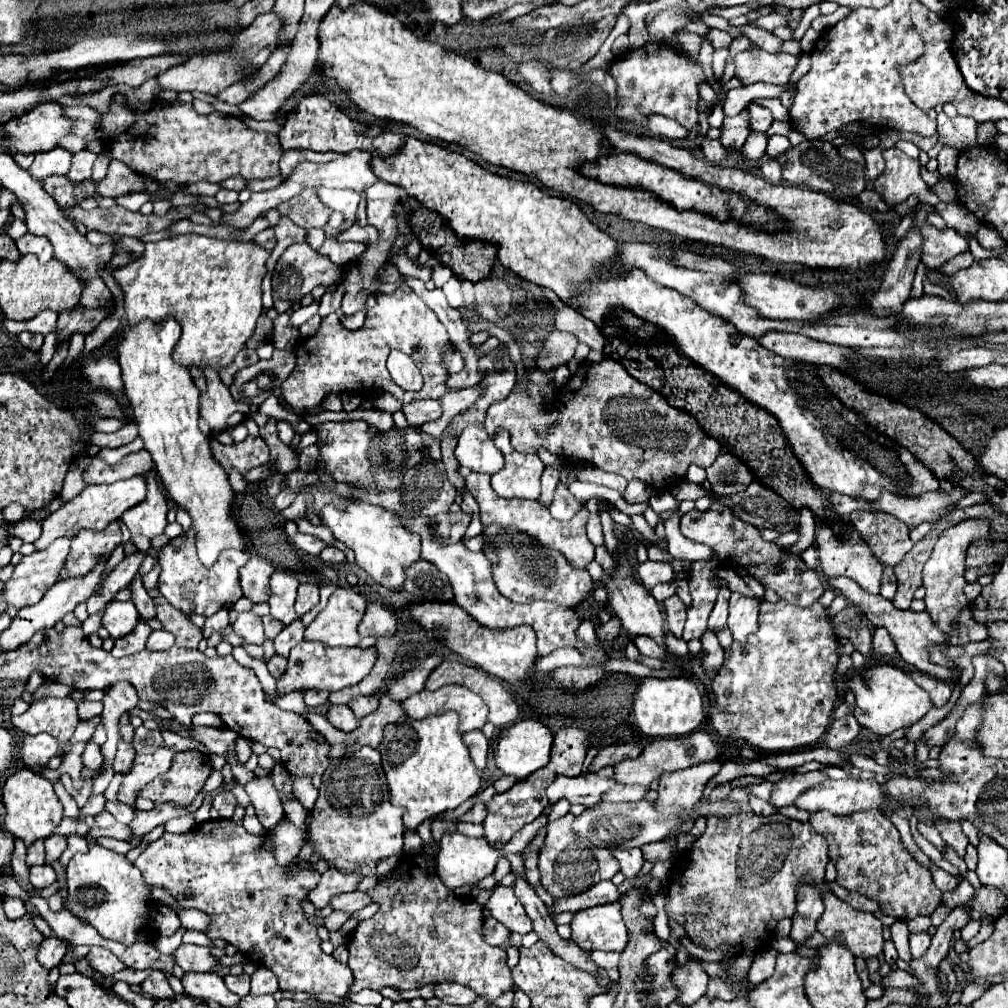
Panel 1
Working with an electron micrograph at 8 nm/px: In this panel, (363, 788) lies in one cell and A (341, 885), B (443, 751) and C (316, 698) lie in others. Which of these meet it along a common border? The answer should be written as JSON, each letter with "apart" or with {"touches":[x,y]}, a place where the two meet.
{"A":{"touches":[345,873]},"B":{"touches":[388,790]},"C":"apart"}

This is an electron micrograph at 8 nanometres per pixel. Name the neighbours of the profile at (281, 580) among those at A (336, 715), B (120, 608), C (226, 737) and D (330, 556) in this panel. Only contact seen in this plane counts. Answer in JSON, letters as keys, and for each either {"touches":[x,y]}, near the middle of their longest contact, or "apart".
{"A":"apart","B":"apart","C":"apart","D":"apart"}

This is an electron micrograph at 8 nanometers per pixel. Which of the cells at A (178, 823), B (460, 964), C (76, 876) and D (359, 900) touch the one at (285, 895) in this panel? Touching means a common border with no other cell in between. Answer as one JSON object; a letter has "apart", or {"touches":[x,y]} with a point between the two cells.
{"A":{"touches":[182,831]},"B":{"touches":[352,976]},"C":{"touches":[141,875]},"D":"apart"}

